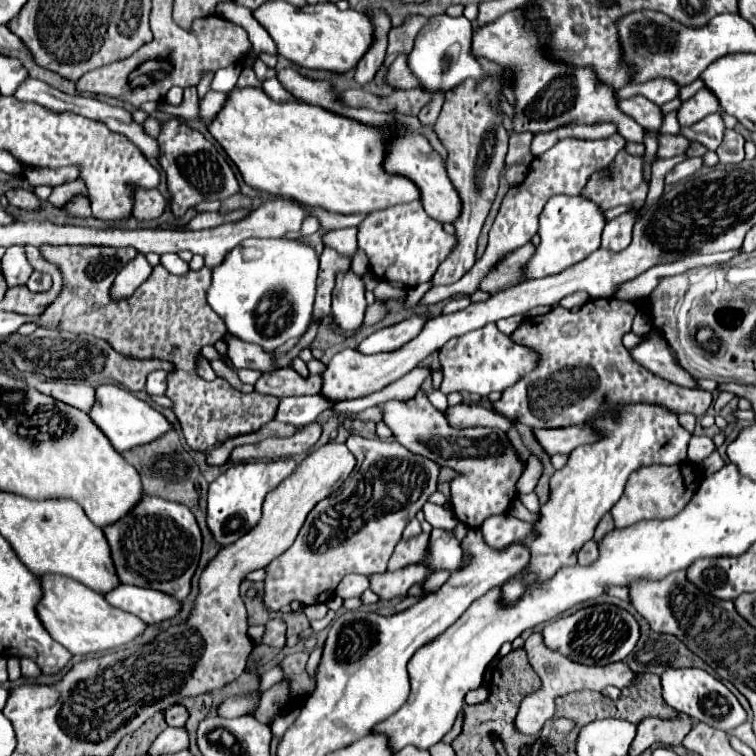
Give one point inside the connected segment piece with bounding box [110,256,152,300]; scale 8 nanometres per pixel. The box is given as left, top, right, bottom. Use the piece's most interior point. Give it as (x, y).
(138, 270)

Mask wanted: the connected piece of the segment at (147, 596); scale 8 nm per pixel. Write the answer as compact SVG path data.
M118 584L114 590L104 594L104 598L114 608L126 610L146 624L158 624L180 612L180 602L172 596L162 596L154 590L134 588L128 584Z

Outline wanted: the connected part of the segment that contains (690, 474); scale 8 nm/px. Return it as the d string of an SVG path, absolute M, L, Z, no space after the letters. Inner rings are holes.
M690 462L674 466L644 466L630 474L622 498L612 508L614 528L628 528L642 520L662 520L678 514L700 486L700 468Z

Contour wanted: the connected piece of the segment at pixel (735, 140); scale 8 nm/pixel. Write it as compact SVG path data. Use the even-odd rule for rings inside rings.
M726 130L726 140L716 152L722 164L740 164L744 160L744 138L736 130Z

